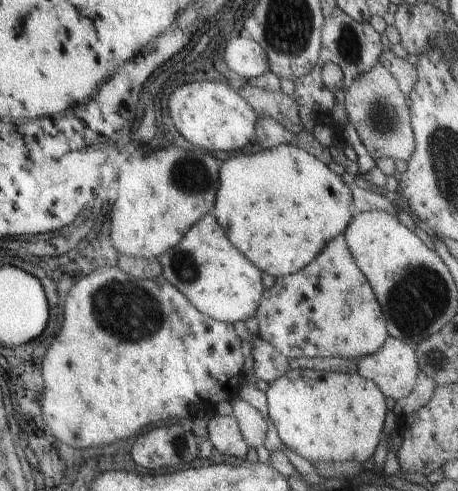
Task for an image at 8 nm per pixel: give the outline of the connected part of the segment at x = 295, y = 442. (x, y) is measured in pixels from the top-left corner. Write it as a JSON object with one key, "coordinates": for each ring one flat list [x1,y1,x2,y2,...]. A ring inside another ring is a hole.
{"coordinates":[[287,368,268,383,265,395,267,415,289,451,312,464,370,461,386,412,385,397,371,380,359,374]]}

